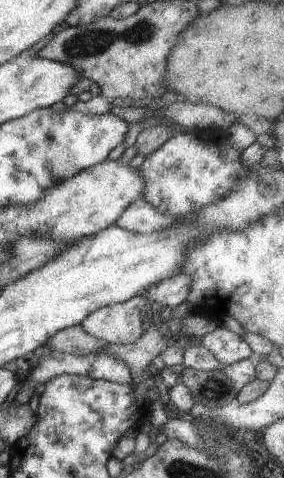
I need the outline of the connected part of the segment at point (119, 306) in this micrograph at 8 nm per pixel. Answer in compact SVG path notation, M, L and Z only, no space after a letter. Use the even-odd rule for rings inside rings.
M136 295L124 302L97 308L83 318L80 326L105 344L133 343L144 334L141 320L147 305L145 298Z

